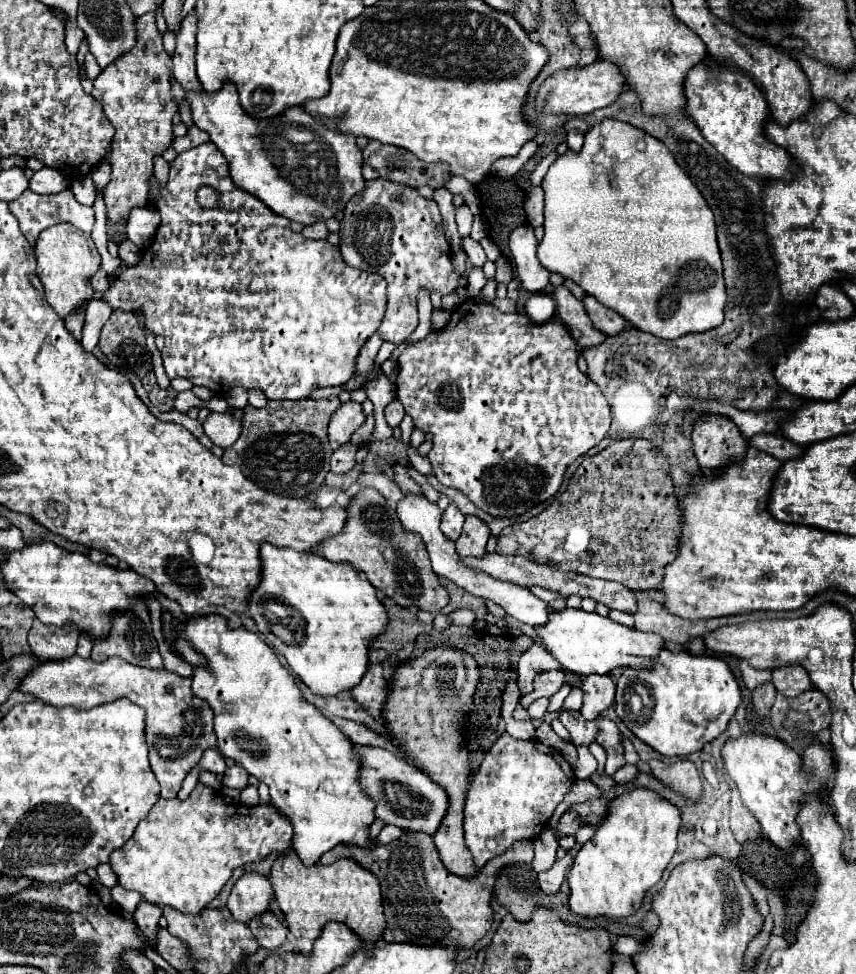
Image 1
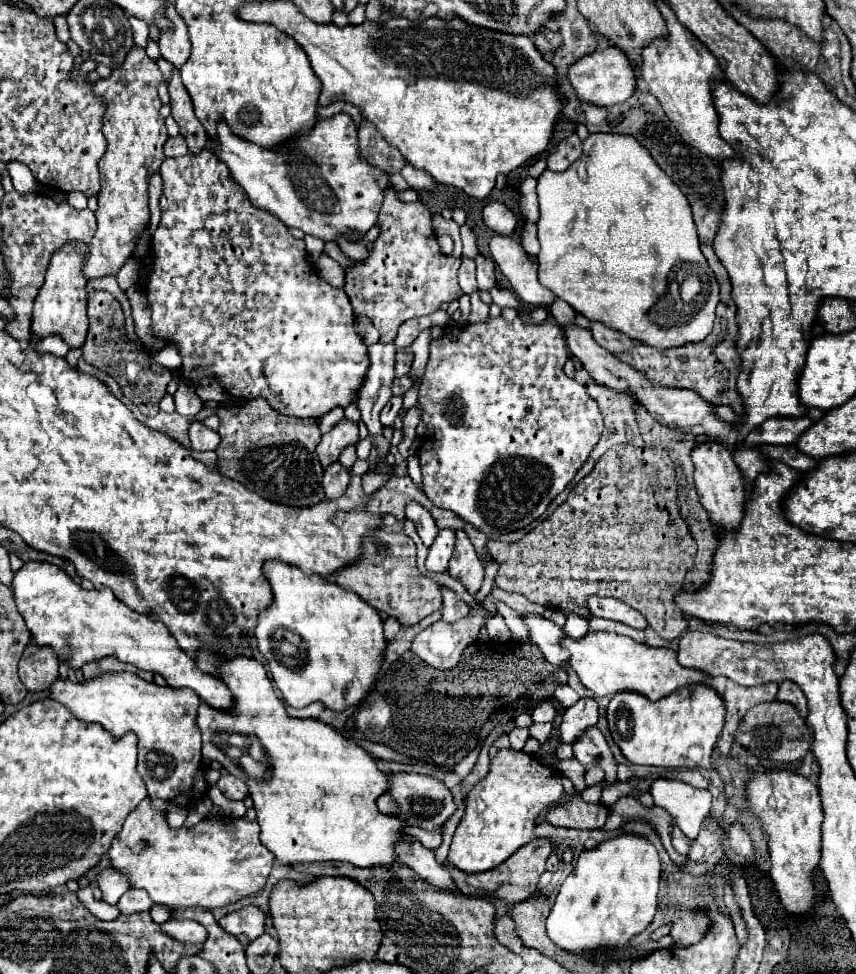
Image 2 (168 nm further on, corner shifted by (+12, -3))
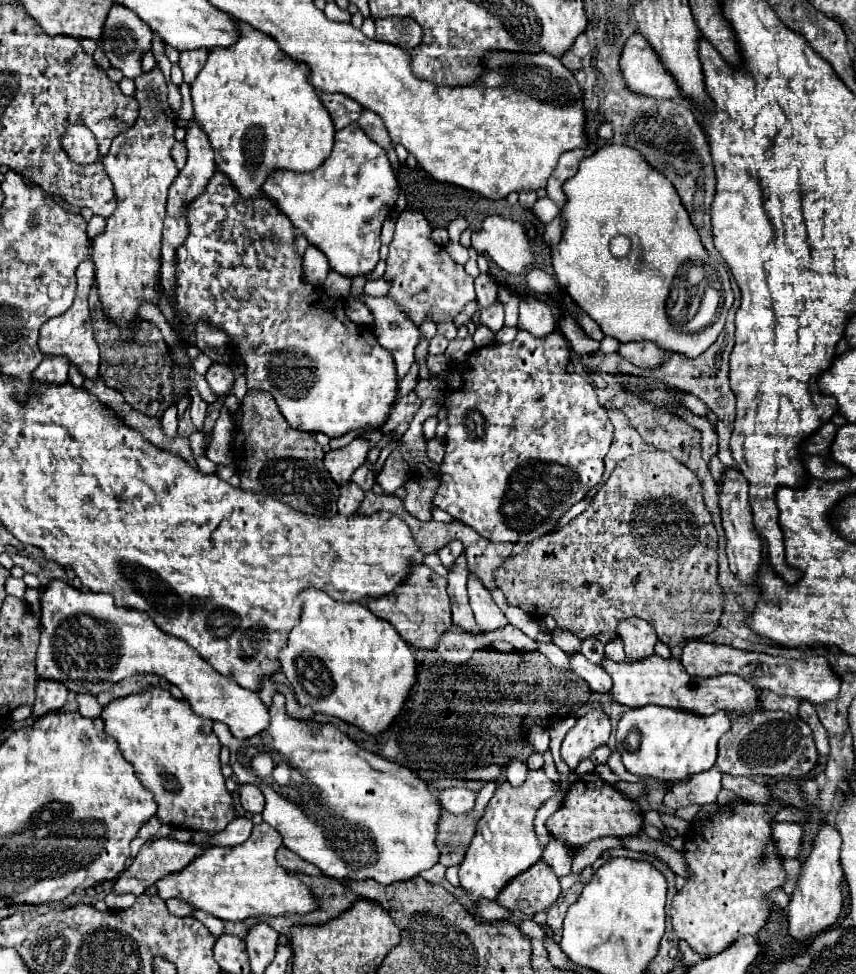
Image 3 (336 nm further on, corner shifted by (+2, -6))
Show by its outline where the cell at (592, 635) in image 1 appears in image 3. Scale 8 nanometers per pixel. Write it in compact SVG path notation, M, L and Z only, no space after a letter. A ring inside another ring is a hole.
M657 654L641 658L641 660L621 660L615 662L609 656L603 656L601 668L611 676L613 688L609 690L609 696L625 704L629 708L637 706L671 706L671 708L685 708L691 712L697 712L701 716L713 714L717 710L725 712L751 712L757 710L757 698L759 690L755 684L747 684L739 676L733 674L719 674L711 678L699 678L699 676L689 676L685 668L681 668L681 660L677 658L661 658Z

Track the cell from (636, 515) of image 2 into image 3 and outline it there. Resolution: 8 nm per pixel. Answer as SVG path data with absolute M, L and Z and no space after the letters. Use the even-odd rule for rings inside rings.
M655 450L655 452L639 452L635 456L629 456L613 468L611 476L599 488L599 492L595 494L595 498L591 500L591 504L585 512L581 512L567 526L555 530L553 534L545 534L545 536L529 542L525 546L525 552L507 558L505 564L497 570L497 586L505 594L509 604L523 608L535 620L541 620L547 614L551 614L559 628L565 628L579 638L595 636L601 642L607 642L617 634L617 620L631 618L631 616L647 620L655 628L659 640L663 640L667 646L677 646L681 642L703 638L709 632L713 632L713 628L719 622L719 616L721 616L721 610L723 610L723 606L721 606L723 594L721 594L721 588L717 584L717 532L715 532L711 516L709 516L709 512L705 510L705 504L703 504L701 484L697 484L697 478L693 476L693 472L689 468L685 468L681 462L677 462L669 452Z

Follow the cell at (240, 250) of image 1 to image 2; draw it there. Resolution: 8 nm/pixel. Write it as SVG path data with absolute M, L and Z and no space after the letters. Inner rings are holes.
M209 149L201 151L199 155L183 155L177 159L167 159L167 163L161 167L161 173L163 173L161 223L153 235L153 243L151 243L153 269L147 275L143 293L147 295L149 309L153 311L153 333L163 337L167 343L179 347L179 353L183 357L181 375L191 381L199 381L203 377L219 379L229 393L235 391L235 397L241 399L263 397L275 411L299 419L321 419L325 413L329 413L335 407L345 409L347 405L355 403L355 397L359 395L359 385L363 385L363 377L367 375L367 365L369 365L367 345L363 343L361 335L355 329L355 313L347 293L343 289L331 287L327 281L323 281L317 275L313 265L307 261L305 243L301 239L293 239L289 229L275 215L255 207L249 201L243 187L235 183L227 165Z

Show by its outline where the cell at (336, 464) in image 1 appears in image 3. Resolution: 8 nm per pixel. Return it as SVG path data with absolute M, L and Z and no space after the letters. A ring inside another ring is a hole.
M347 482L341 486L339 490L339 500L337 500L337 508L343 516L351 516L357 512L359 504L363 500L363 490L357 488L357 484L353 482Z

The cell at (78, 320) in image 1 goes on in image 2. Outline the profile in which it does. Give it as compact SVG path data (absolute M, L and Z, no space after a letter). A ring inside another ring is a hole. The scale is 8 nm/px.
M47 337L47 339L41 339L35 347L37 355L55 355L55 357L63 357L67 355L69 347L65 345L65 341L61 341L61 337Z

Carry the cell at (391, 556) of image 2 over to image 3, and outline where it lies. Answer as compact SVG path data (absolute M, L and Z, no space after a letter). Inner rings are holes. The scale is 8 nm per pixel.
M413 562L409 566L409 576L401 584L397 584L391 594L377 596L371 600L367 598L365 604L375 616L391 622L395 630L401 634L401 638L409 642L411 646L435 648L435 642L445 632L445 628L449 628L451 624L451 606L449 606L449 596L445 588L447 588L445 578L437 576L425 564Z

